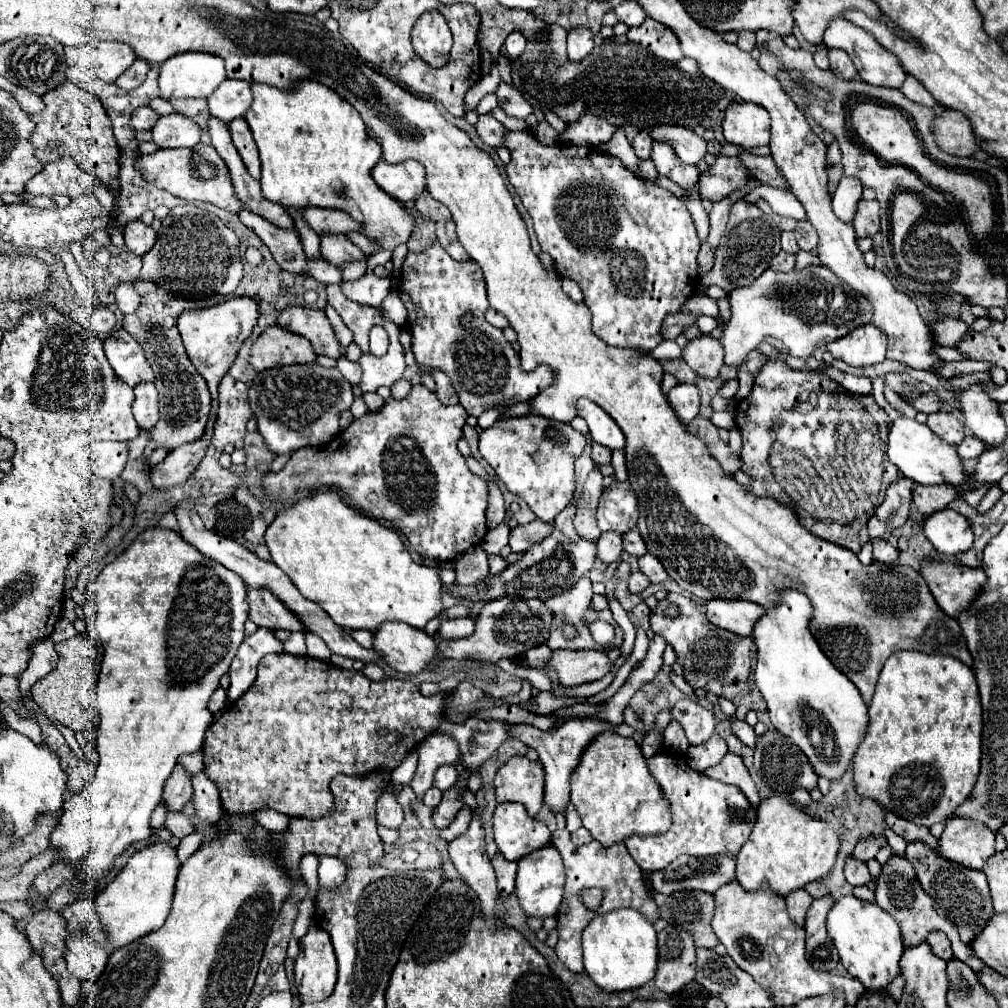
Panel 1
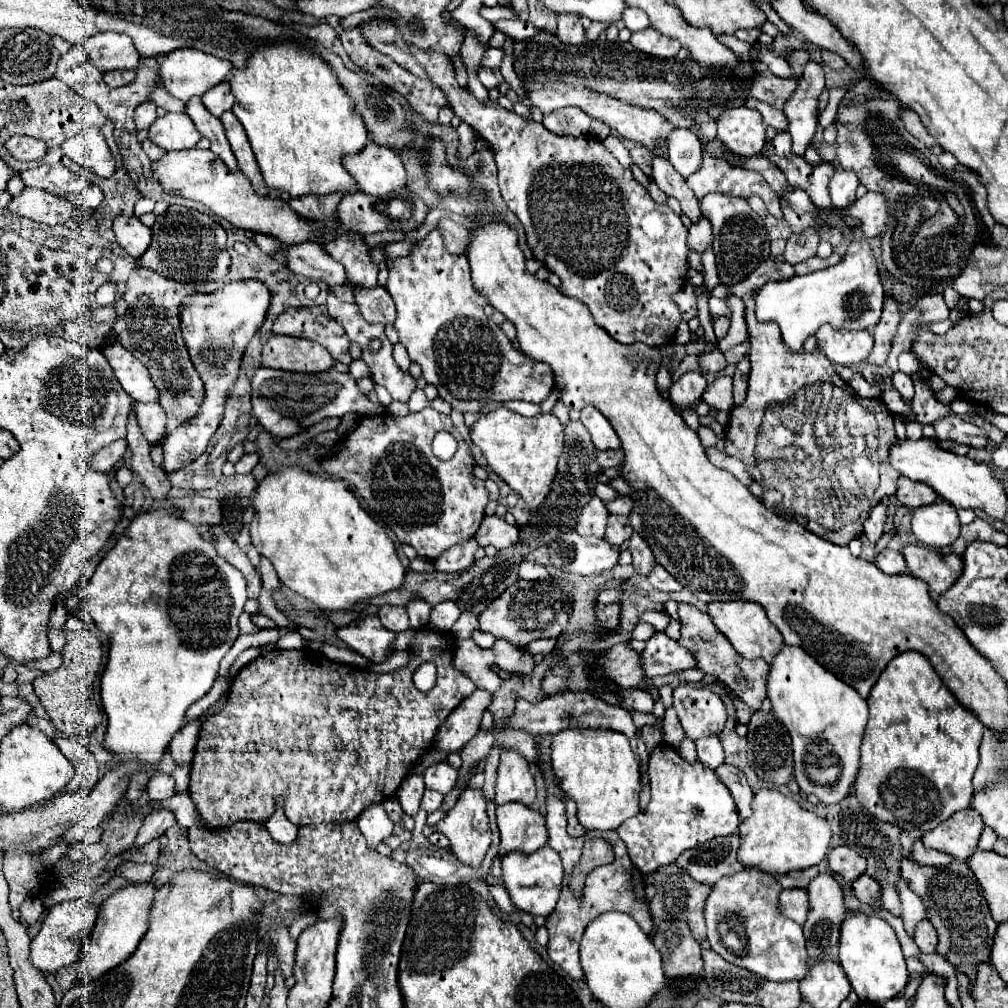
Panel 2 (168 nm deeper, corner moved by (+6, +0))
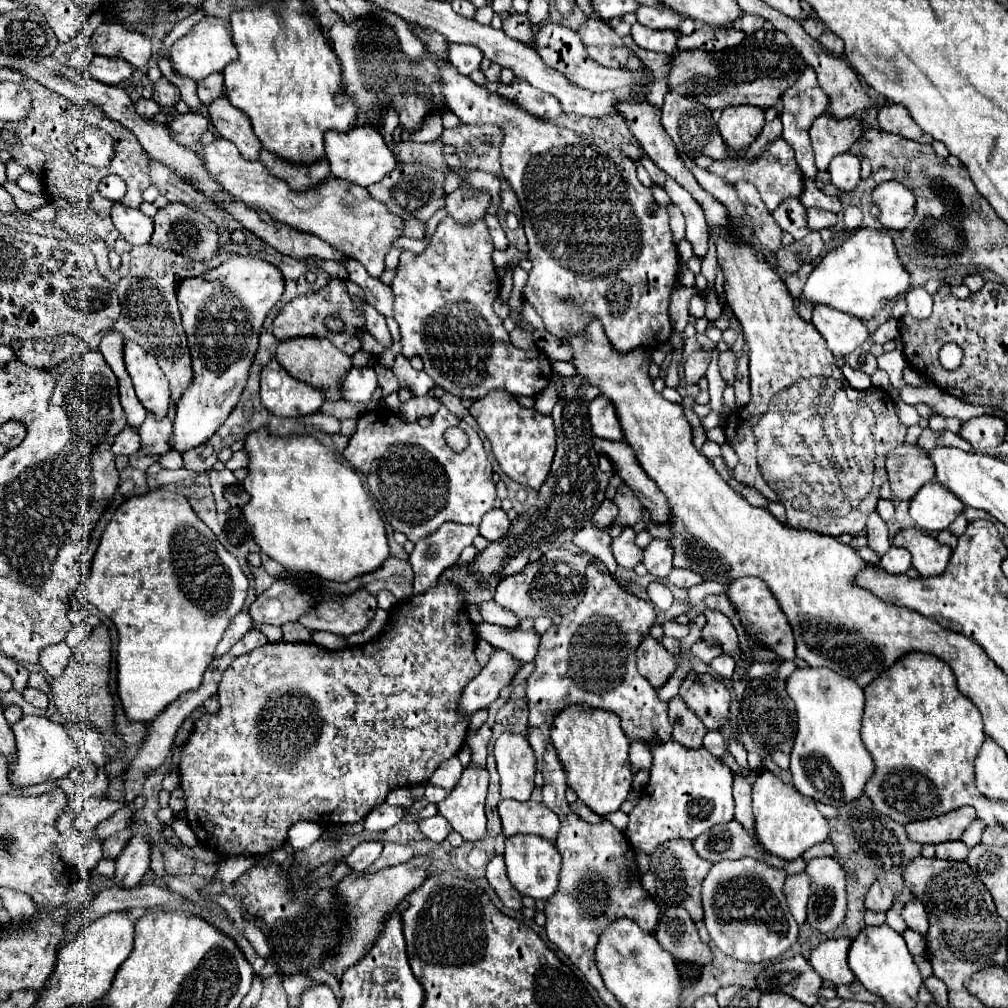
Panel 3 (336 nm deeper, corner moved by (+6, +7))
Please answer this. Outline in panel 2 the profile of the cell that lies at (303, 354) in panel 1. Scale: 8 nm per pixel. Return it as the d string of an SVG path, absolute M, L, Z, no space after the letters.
M272 336L264 344L262 366L288 372L316 374L330 370L334 366L334 358L324 346L312 340L292 336Z

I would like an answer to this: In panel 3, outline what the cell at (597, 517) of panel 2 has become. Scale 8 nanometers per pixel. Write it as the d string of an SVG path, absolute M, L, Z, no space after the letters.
M586 523L572 539L578 547L582 547L586 553L590 553L592 557L600 559L610 573L616 571L618 563L614 561L612 553L610 553L610 535L606 529L602 527L594 527L594 523Z

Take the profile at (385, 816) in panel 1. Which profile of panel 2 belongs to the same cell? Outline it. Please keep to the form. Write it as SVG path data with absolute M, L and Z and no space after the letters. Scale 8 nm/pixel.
M374 804L368 810L364 810L358 818L358 828L364 834L370 848L376 848L384 838L392 834L394 822L386 816L382 804Z

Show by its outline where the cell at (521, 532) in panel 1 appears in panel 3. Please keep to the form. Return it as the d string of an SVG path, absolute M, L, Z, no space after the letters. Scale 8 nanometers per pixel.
M492 509L484 515L480 523L480 535L486 537L488 541L496 541L508 533L508 527L510 527L510 521L506 513L502 509Z

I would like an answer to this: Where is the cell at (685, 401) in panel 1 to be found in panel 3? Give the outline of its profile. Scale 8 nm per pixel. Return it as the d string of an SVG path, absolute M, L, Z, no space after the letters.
M692 351L684 361L684 381L688 385L696 385L706 375L708 363L710 355L706 351Z

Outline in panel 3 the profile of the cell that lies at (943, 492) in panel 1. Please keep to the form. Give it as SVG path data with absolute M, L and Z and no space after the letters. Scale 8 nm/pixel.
M918 445L896 447L888 455L886 469L888 469L892 493L900 501L912 499L916 491L920 491L920 487L924 487L934 479L932 461Z

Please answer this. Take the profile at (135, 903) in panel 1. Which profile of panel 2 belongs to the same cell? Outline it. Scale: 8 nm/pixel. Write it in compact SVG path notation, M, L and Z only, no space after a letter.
M150 882L134 884L134 886L126 886L124 890L112 894L108 900L102 902L98 920L96 920L96 928L90 934L88 942L84 944L80 960L74 964L76 974L78 974L76 984L94 982L96 978L100 978L102 974L120 966L128 956L134 954L138 942L142 940L142 936L146 934L146 928L148 928L148 914L150 914L152 902L154 902L154 892L156 892L156 886Z

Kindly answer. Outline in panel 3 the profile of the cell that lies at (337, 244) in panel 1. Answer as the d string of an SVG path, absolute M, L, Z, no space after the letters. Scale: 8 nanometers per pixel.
M262 149L260 161L272 175L276 175L278 179L284 179L288 187L292 187L292 191L308 191L308 189L320 187L322 181L332 177L332 171L326 159L320 159L314 165L290 165Z

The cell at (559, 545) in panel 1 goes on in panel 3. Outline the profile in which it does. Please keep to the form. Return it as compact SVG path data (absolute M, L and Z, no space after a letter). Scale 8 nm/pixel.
M624 527L622 533L610 543L616 563L624 569L634 569L642 561L642 549L634 545L634 537L636 533L632 531L632 527Z

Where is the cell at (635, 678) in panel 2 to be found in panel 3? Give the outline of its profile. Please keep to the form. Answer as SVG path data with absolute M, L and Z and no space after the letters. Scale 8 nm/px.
M646 637L636 649L636 667L652 687L660 687L674 673L674 659L660 641Z

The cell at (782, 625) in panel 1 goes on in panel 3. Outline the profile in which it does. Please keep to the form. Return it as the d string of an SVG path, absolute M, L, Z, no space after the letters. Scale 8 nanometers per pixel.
M798 667L786 679L786 693L794 701L796 717L798 717L798 733L796 733L792 755L790 755L790 771L792 771L794 787L802 795L818 799L828 805L850 803L852 799L860 797L868 777L874 771L874 761L860 739L864 691L856 687L852 679L840 677L834 671L828 671L826 667Z

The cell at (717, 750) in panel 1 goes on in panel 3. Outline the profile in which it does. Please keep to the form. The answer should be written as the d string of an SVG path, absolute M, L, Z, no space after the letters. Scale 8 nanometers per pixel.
M708 731L704 735L704 749L710 751L714 757L722 757L722 753L726 751L726 741L722 737L720 731Z

